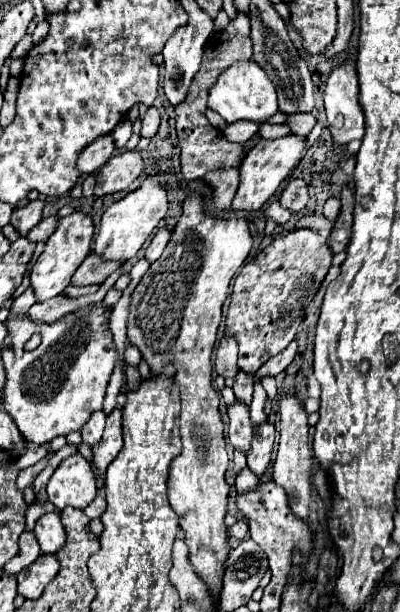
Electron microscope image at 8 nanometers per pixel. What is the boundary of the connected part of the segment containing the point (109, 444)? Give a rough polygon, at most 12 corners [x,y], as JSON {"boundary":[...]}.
{"boundary":[[122,409],[106,415],[94,449],[100,475],[122,449]]}

